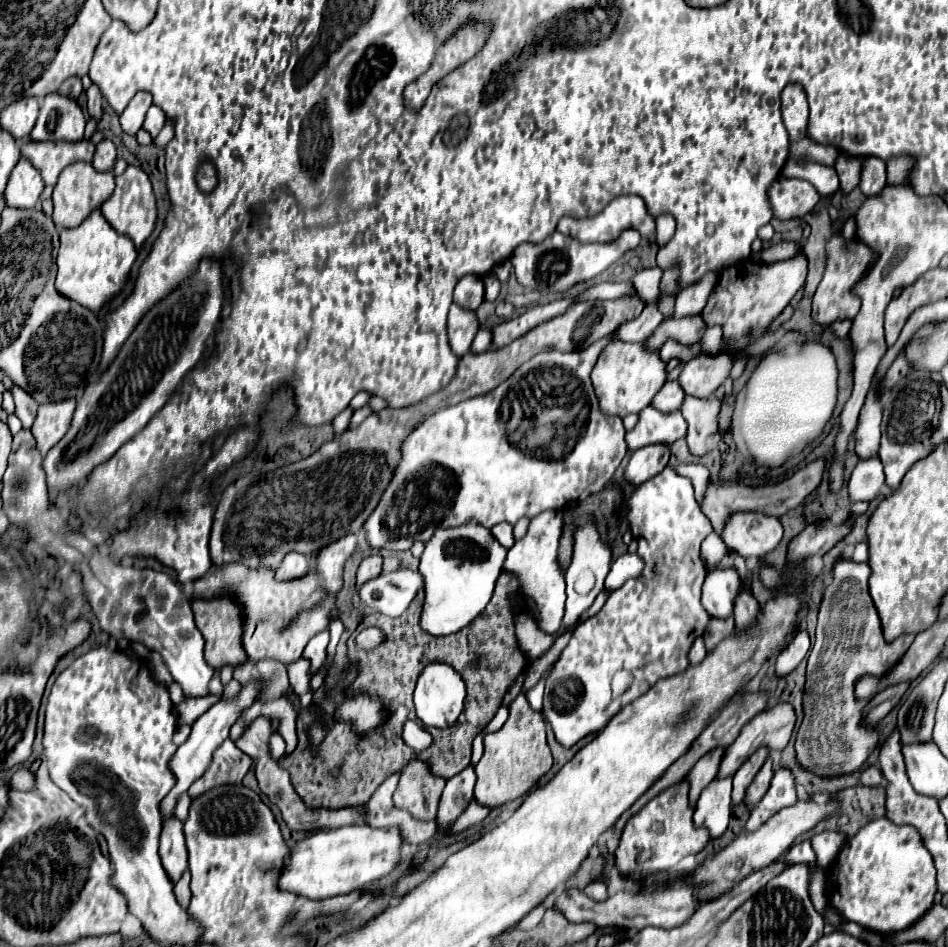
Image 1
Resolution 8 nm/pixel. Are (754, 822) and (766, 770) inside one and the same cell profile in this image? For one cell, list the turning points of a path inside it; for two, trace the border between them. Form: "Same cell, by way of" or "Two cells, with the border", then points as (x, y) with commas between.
Two cells, with the border (750, 806), (756, 805), (764, 797), (764, 794), (766, 794), (768, 788), (770, 787), (775, 771)

